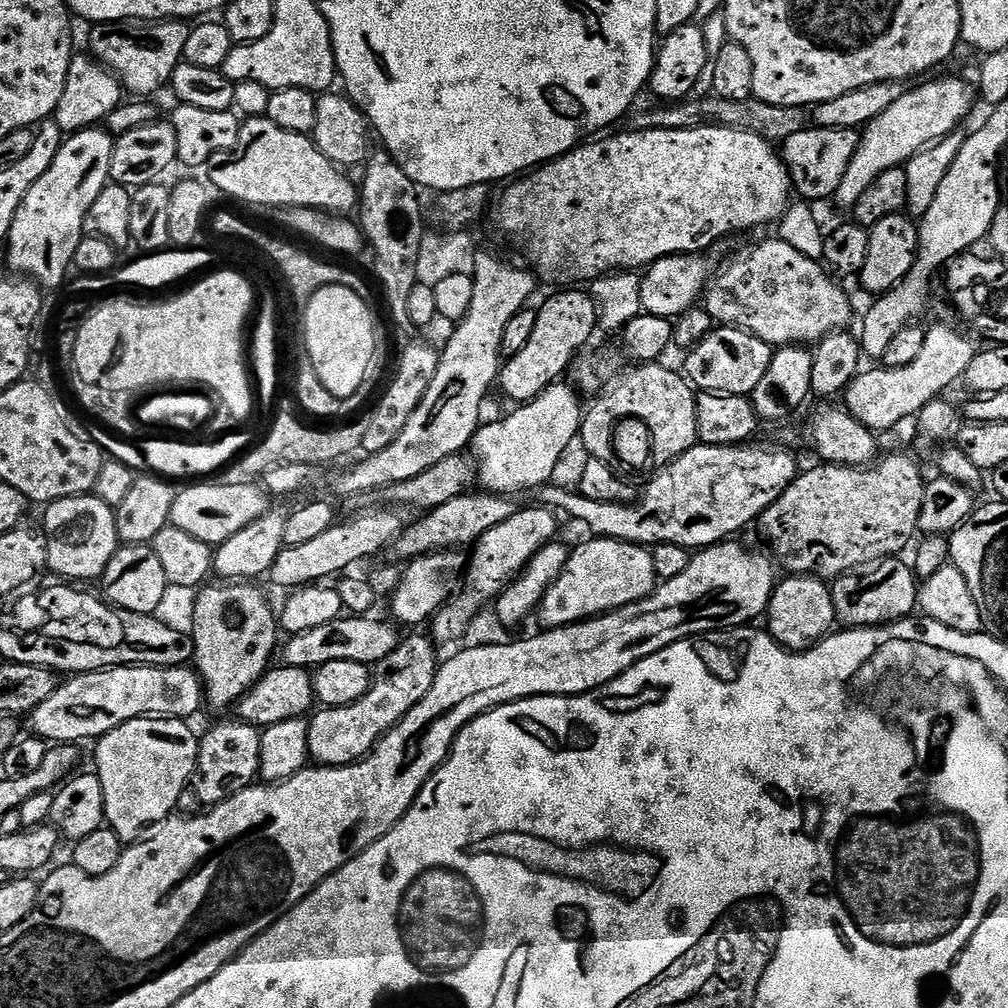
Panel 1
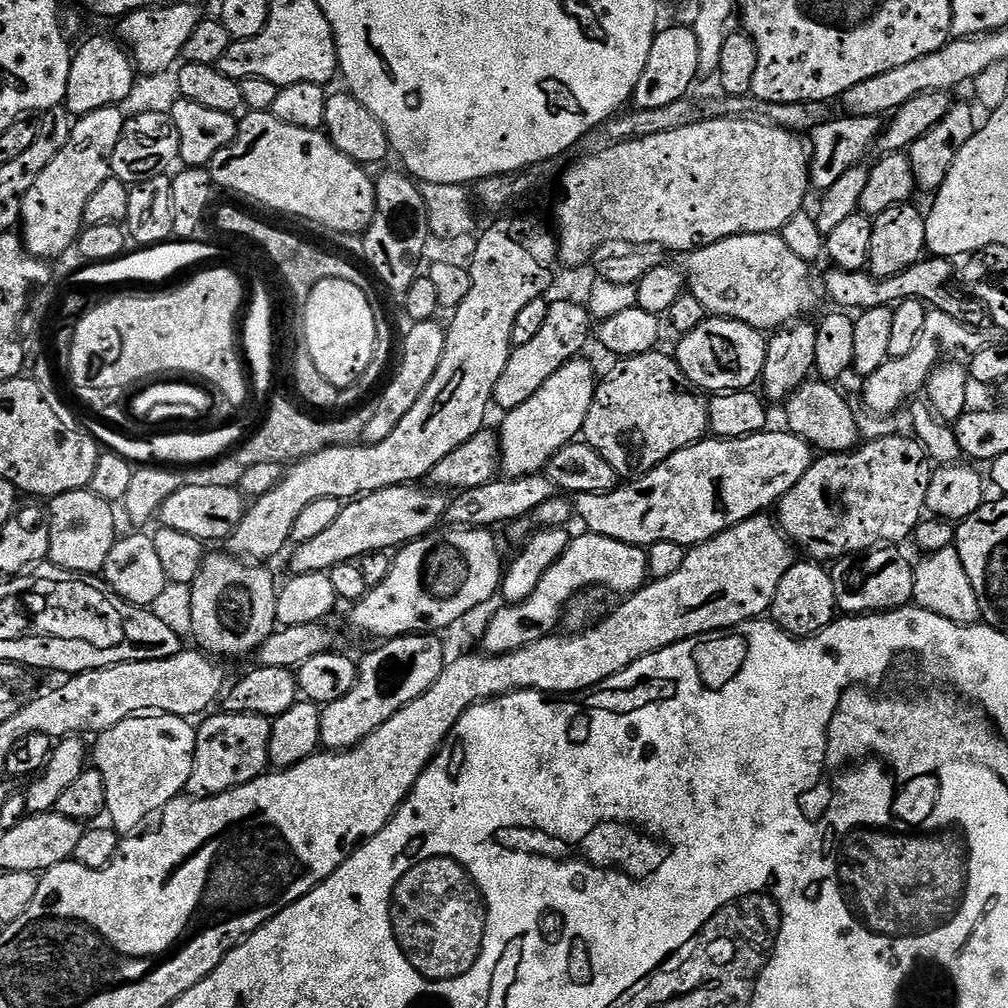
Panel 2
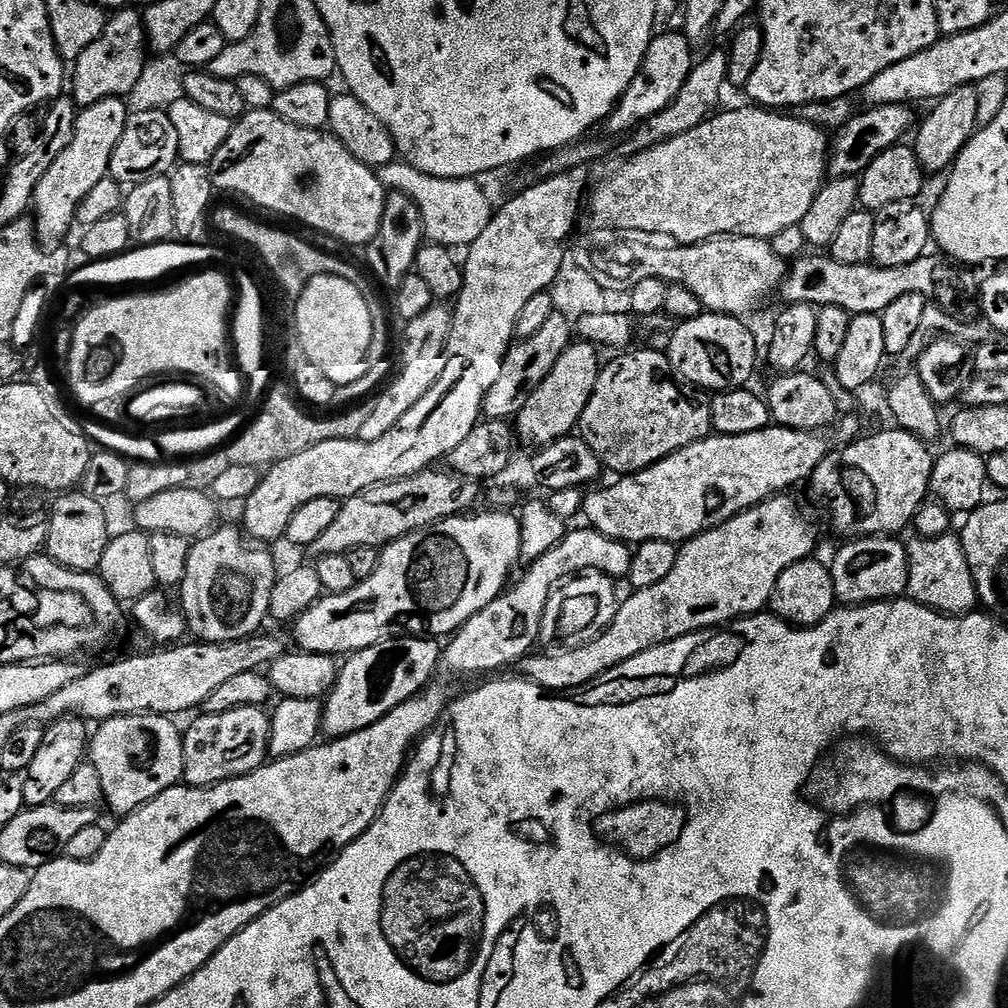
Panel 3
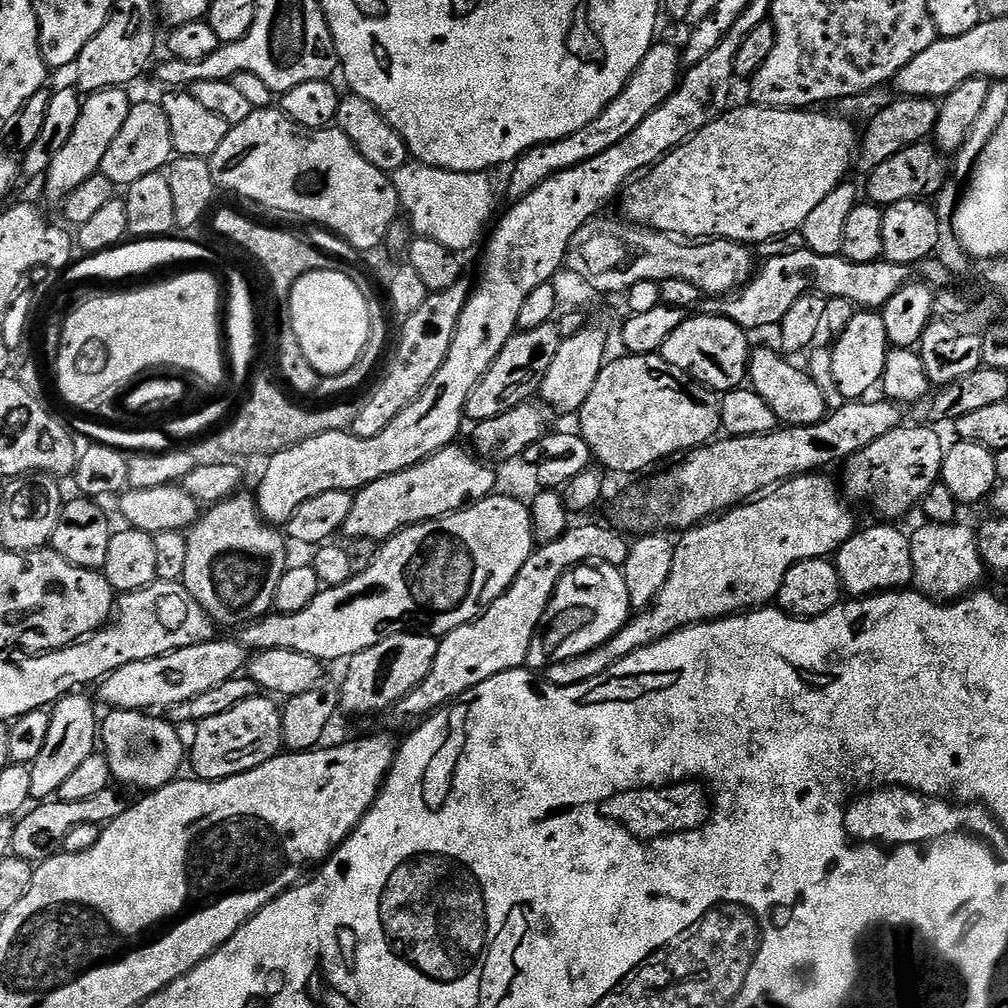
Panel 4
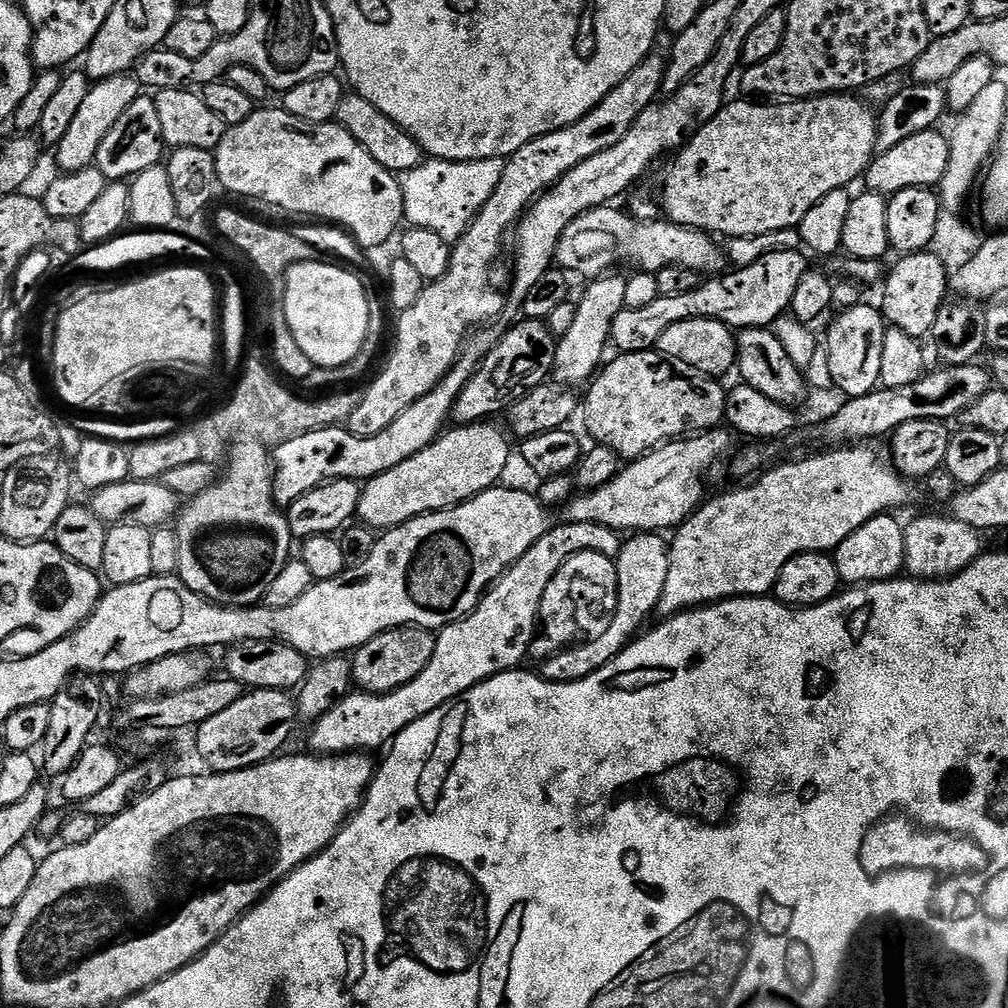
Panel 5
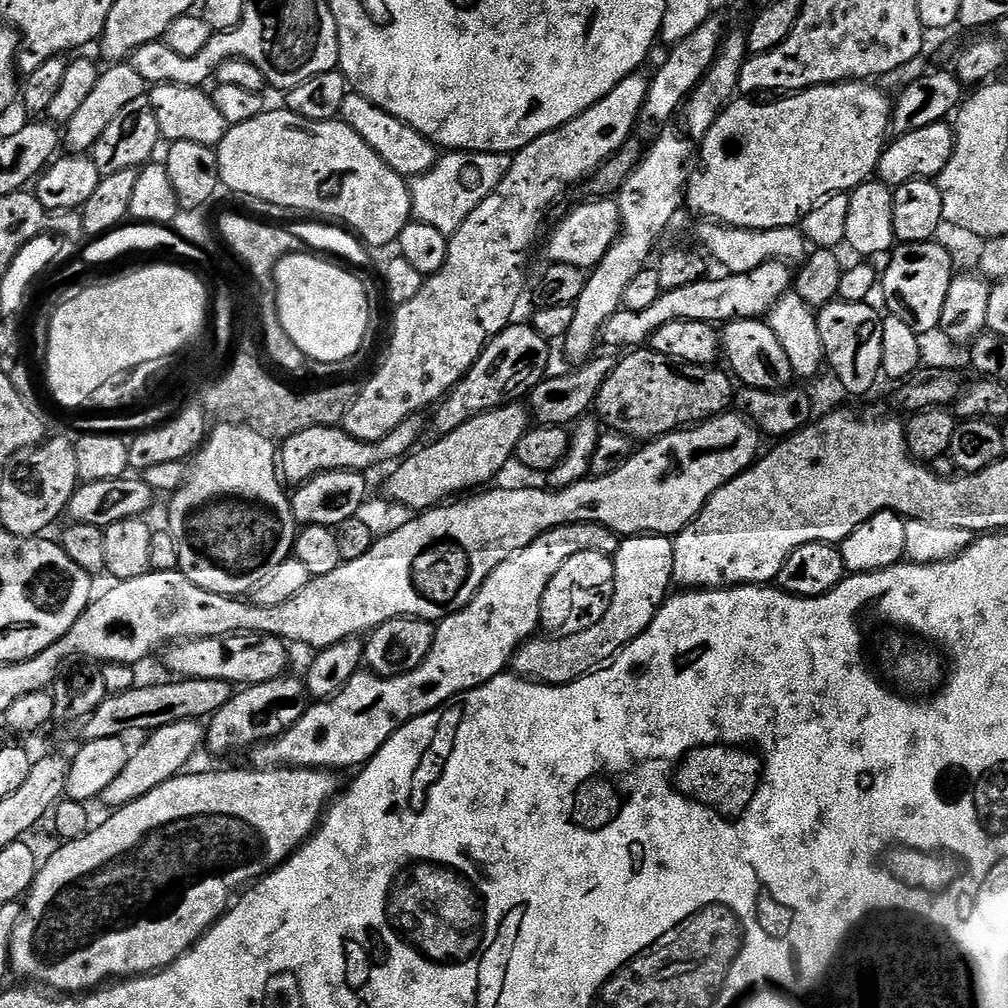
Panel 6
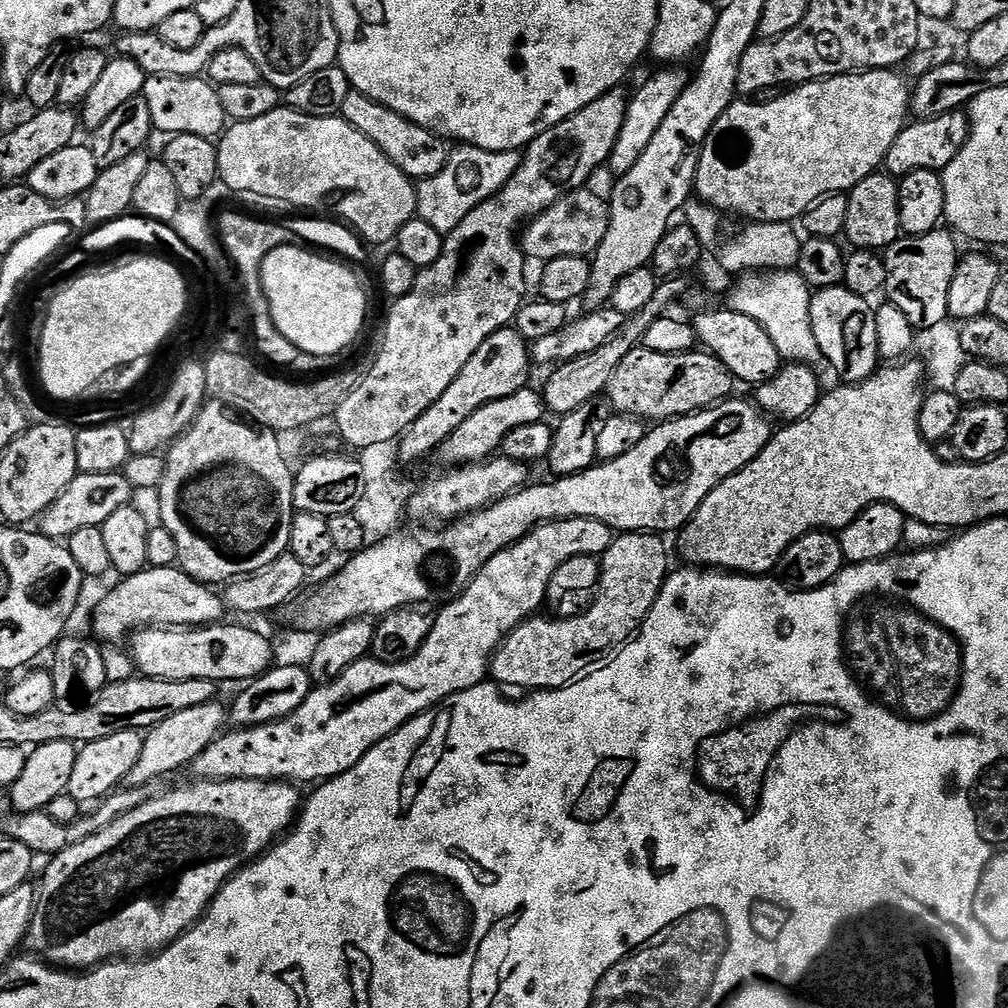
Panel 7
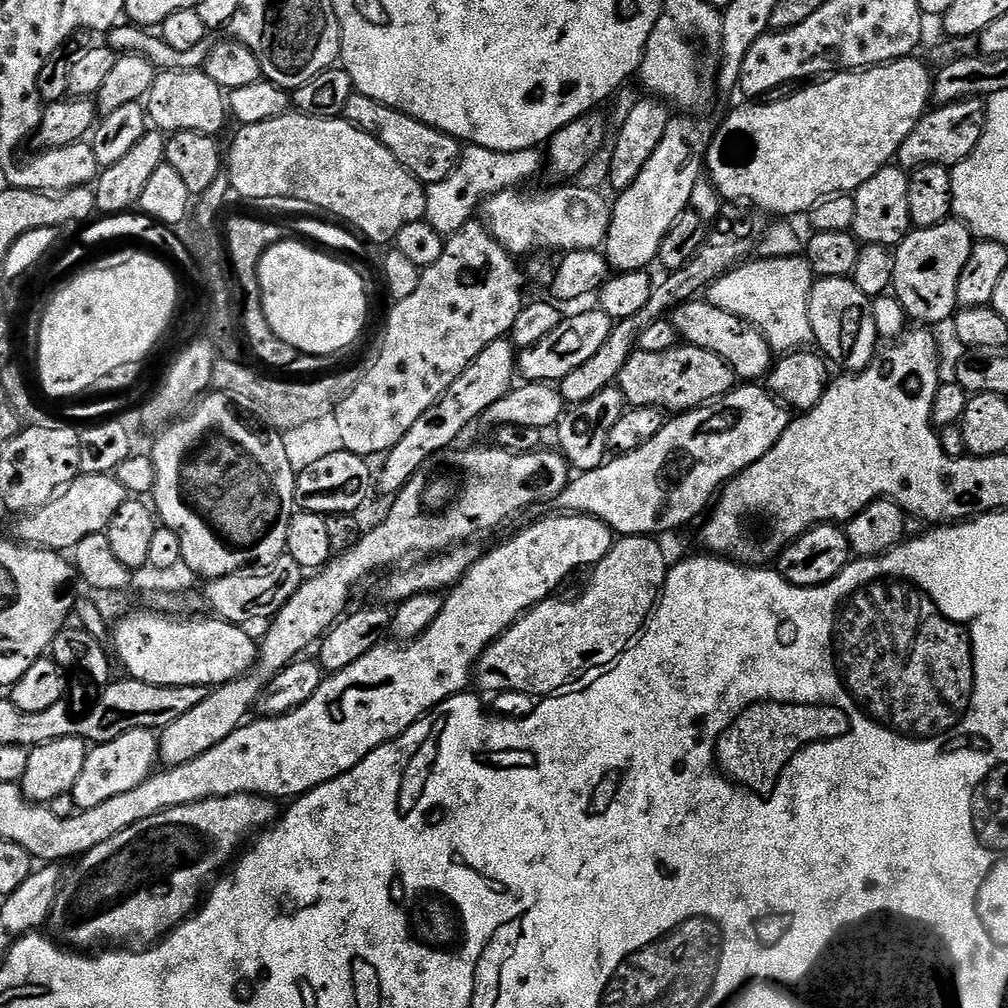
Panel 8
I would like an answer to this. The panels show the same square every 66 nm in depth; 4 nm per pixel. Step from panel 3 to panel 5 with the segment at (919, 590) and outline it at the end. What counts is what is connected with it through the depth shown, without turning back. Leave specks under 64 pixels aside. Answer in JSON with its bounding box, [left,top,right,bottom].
[904,516,981,579]

